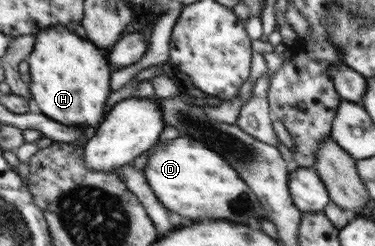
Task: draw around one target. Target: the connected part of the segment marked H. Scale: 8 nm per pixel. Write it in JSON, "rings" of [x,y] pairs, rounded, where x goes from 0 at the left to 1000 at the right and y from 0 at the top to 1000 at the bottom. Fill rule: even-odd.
{"rings":[[[144,106],[99,138],[101,171],[80,224],[88,325],[83,370],[99,447],[176,512],[232,524],[275,492],[277,431],[293,382],[293,276],[283,236],[240,163],[173,114]]]}

